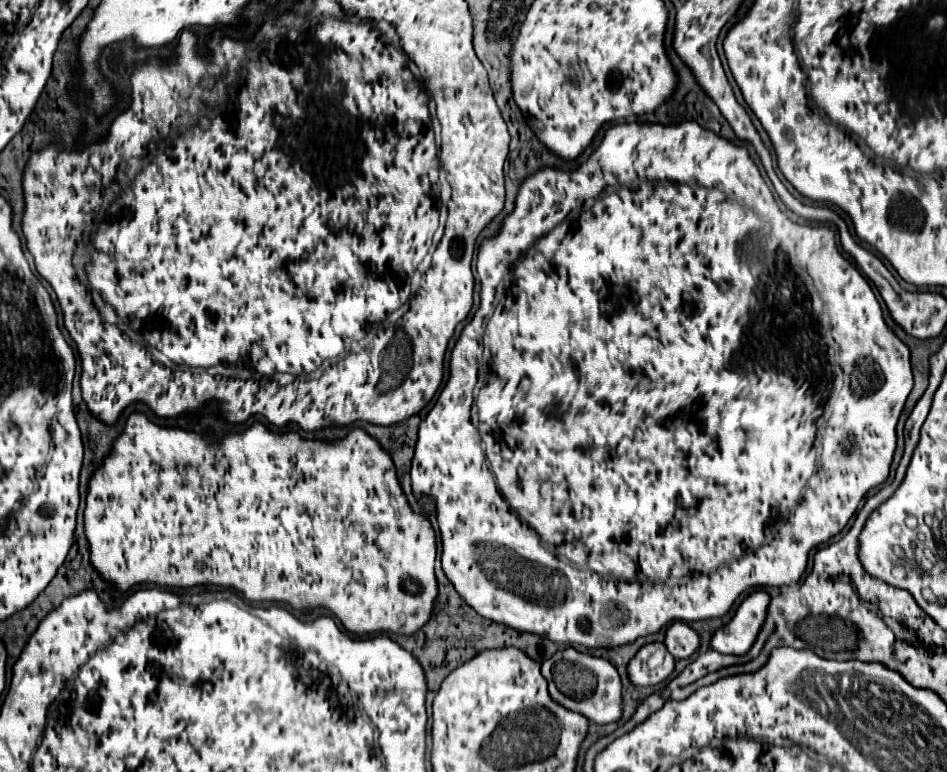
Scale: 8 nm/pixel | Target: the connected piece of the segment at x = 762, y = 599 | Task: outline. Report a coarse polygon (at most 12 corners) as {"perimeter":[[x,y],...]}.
{"perimeter":[[752,592],[734,618],[716,630],[720,654],[750,650],[768,608],[766,592]]}

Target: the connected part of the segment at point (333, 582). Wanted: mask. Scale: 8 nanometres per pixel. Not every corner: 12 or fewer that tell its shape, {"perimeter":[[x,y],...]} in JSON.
{"perimeter":[[134,412],[92,564],[414,634],[436,536],[362,428]]}

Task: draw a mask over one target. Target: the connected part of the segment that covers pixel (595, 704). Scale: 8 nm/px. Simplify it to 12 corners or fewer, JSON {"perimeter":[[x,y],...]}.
{"perimeter":[[566,648],[542,662],[556,704],[610,724],[622,684],[608,660]]}

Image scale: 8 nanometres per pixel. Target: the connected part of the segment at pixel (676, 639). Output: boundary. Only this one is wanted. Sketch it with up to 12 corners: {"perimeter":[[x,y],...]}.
{"perimeter":[[684,622],[666,630],[664,644],[680,660],[690,658],[700,638]]}

